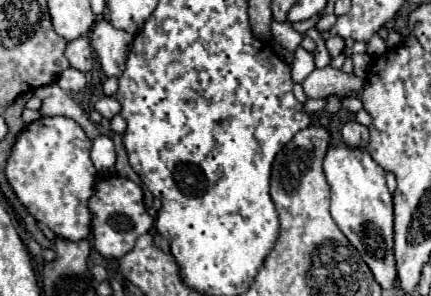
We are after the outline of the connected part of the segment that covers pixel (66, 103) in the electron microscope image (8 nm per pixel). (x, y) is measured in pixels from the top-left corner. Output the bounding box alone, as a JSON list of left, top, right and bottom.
[34,83,100,139]

